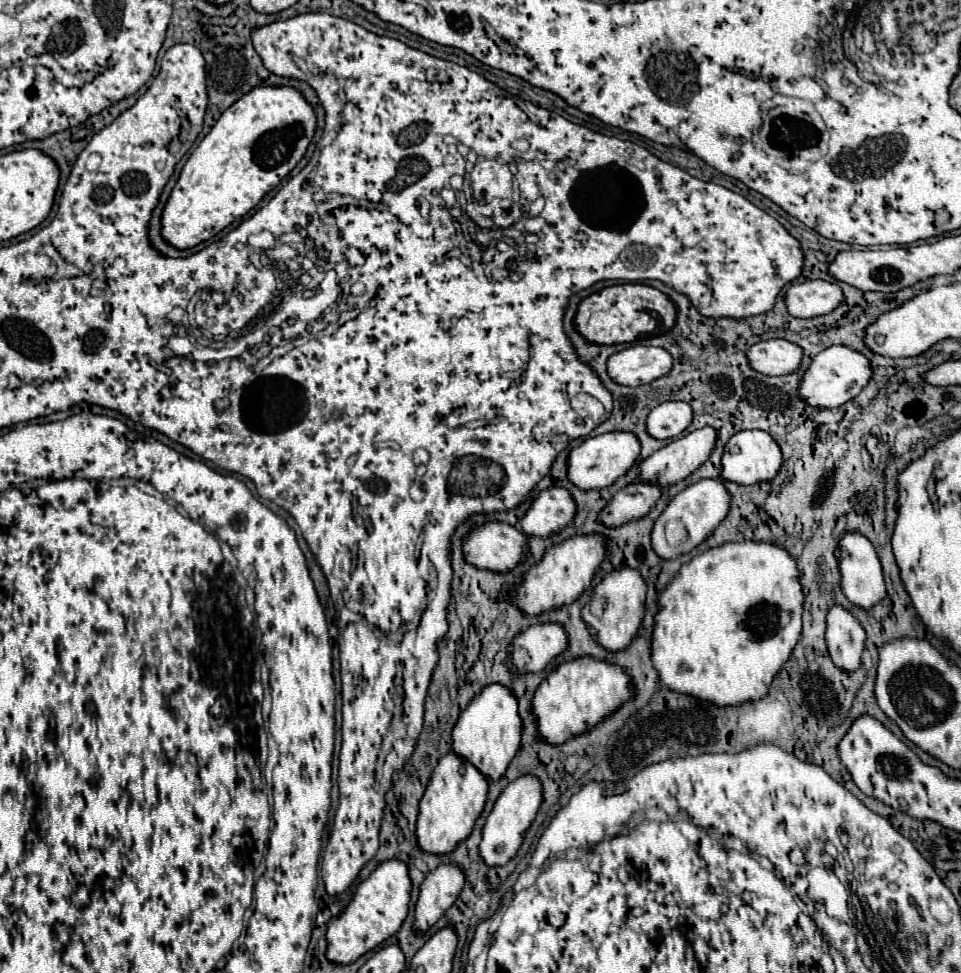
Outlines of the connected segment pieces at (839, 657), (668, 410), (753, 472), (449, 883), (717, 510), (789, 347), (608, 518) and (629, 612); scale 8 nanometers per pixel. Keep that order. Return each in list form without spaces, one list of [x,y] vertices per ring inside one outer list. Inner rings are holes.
[[[834,606],[828,612],[826,642],[828,642],[828,652],[838,668],[846,672],[860,668],[860,658],[866,644],[866,630],[842,606]]]
[[[664,402],[648,414],[648,432],[654,438],[676,438],[692,422],[692,406],[686,402]]]
[[[742,430],[730,438],[722,458],[722,478],[738,484],[770,482],[782,466],[782,450],[778,442],[764,430]]]
[[[440,864],[434,872],[430,872],[420,886],[414,930],[426,932],[432,924],[436,924],[442,914],[456,902],[464,884],[466,876],[458,864]]]
[[[700,480],[688,488],[684,488],[680,494],[676,494],[670,504],[666,506],[666,510],[660,514],[660,518],[656,520],[654,524],[654,530],[652,530],[652,548],[656,550],[656,554],[660,558],[678,558],[682,554],[688,554],[692,552],[698,544],[702,544],[714,530],[716,526],[726,518],[730,510],[730,492],[728,488],[724,486],[722,480]],[[672,518],[680,518],[688,530],[688,536],[686,536],[686,542],[680,544],[678,548],[672,548],[668,542],[666,542],[666,534],[664,534],[664,528],[668,524],[668,520]]]
[[[766,340],[748,350],[748,360],[766,376],[784,376],[800,368],[802,348],[788,340]]]
[[[634,482],[616,492],[612,502],[608,502],[608,508],[600,512],[598,520],[606,526],[620,526],[628,520],[638,520],[650,512],[650,508],[662,496],[662,490],[664,488],[660,484]]]
[[[622,568],[622,570],[614,570],[608,576],[604,576],[604,580],[594,590],[596,590],[596,596],[600,596],[600,598],[606,600],[604,612],[600,616],[594,616],[586,608],[582,612],[582,618],[584,618],[584,622],[588,626],[592,626],[592,628],[598,630],[598,642],[606,650],[612,650],[612,652],[624,650],[634,640],[634,636],[638,634],[638,630],[642,626],[642,618],[644,618],[644,610],[646,610],[644,604],[646,604],[648,586],[646,586],[646,582],[644,582],[644,578],[640,576],[638,570],[634,570],[634,568]]]

